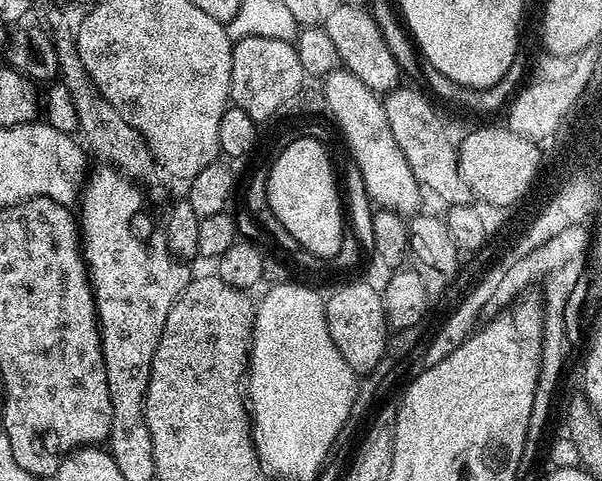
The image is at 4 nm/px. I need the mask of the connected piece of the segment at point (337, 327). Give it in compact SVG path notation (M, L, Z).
M347 283L325 299L327 324L333 337L333 345L345 357L356 376L363 377L372 371L385 353L389 336L387 314L383 308L383 296L367 283Z

